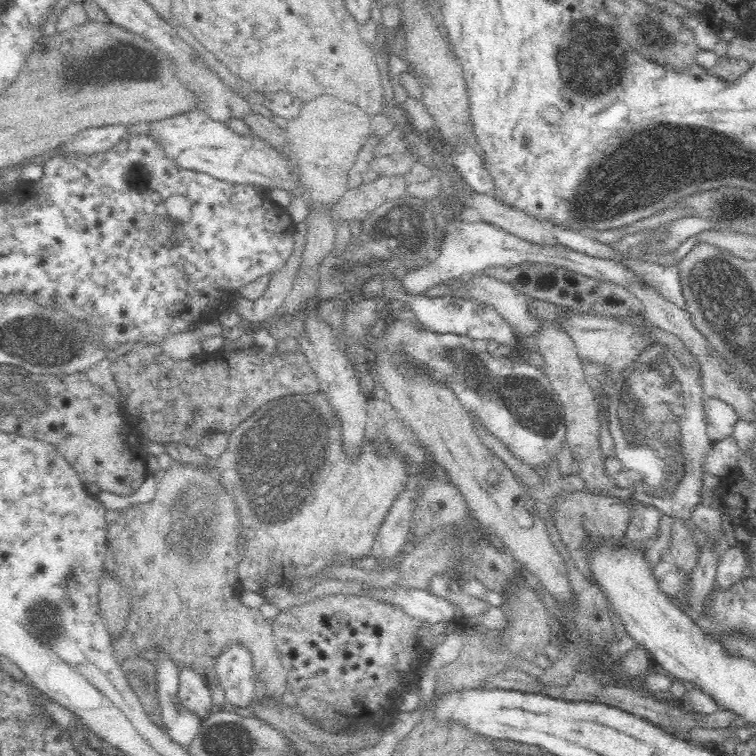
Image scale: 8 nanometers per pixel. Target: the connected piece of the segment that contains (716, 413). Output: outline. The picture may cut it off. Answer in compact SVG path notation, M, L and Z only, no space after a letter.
M706 397L703 407L711 444L733 434L734 425L741 418L730 404L718 398Z

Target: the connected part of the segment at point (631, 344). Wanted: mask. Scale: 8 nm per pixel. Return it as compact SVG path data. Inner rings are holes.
M571 311L570 313L562 314L560 322L554 322L561 326L561 328L572 337L574 346L576 346L576 354L580 357L582 364L584 361L592 361L604 365L610 374L618 377L626 367L638 358L638 355L650 345L652 342L649 339L650 330L646 326L633 326L627 322L617 322L614 318L605 318L602 316L594 316L593 314L580 313L578 311ZM563 316L565 319L563 320Z

